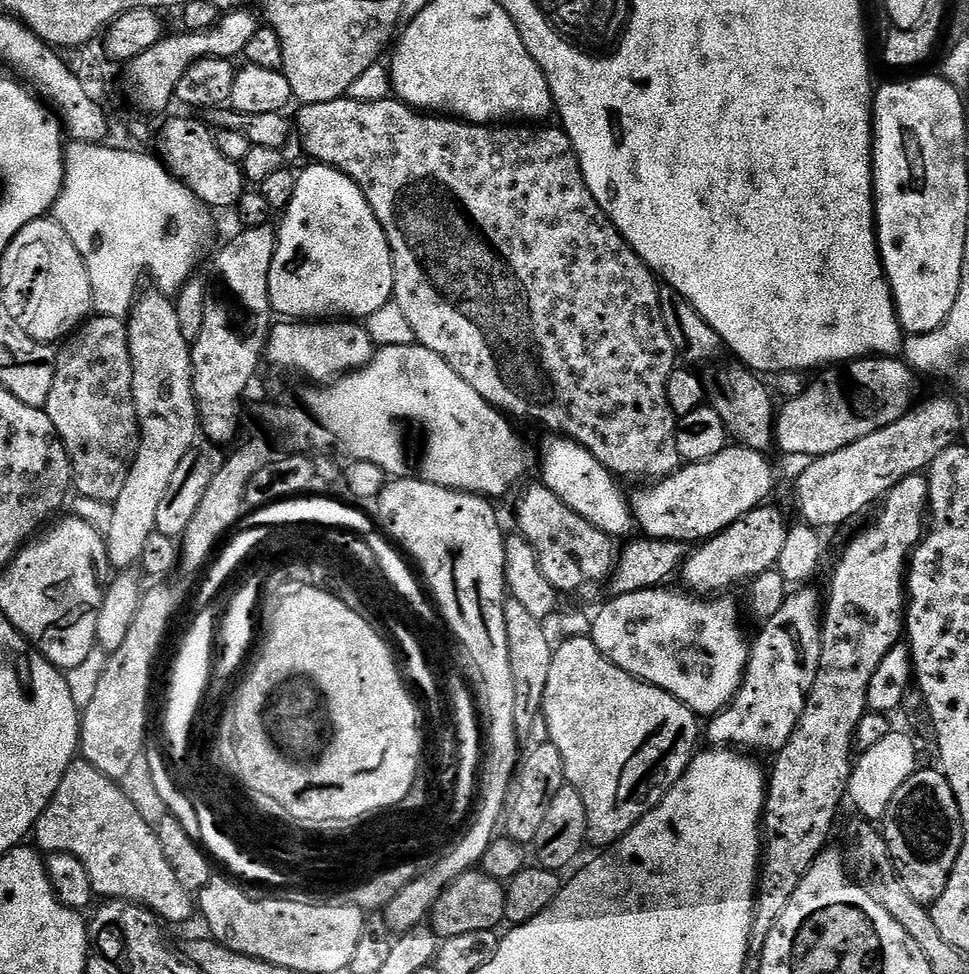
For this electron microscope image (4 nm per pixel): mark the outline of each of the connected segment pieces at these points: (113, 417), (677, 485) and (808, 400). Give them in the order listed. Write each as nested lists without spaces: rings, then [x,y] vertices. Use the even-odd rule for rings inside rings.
[[[93,315],[63,341],[62,347],[56,357],[54,386],[50,386],[50,398],[43,409],[48,413],[50,422],[54,422],[54,430],[64,443],[64,449],[72,463],[75,491],[80,491],[79,495],[83,499],[113,505],[116,503],[116,492],[113,490],[119,489],[126,482],[126,474],[130,474],[136,448],[140,445],[140,423],[136,421],[132,393],[134,374],[127,323],[118,316]],[[96,484],[109,484],[112,489],[100,489]]]
[[[729,446],[706,462],[684,464],[670,475],[631,493],[632,519],[645,537],[654,540],[703,542],[726,530],[750,510],[761,507],[776,484],[772,464],[763,452]]]
[[[877,354],[825,367],[802,394],[783,401],[784,409],[779,409],[774,429],[775,447],[788,456],[825,456],[890,426],[890,422],[898,422],[914,406],[918,376],[903,359],[892,359],[896,358]]]

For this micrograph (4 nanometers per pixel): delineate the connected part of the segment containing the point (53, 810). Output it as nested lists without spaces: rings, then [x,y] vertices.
[[[82,758],[72,761],[62,778],[62,786],[58,786],[50,806],[46,806],[42,818],[38,818],[34,829],[34,844],[44,854],[74,854],[86,866],[97,897],[131,900],[142,904],[152,909],[161,921],[169,925],[186,923],[192,912],[194,916],[193,893],[188,892],[186,886],[182,886],[178,874],[174,872],[166,854],[163,853],[159,831],[142,818],[134,802],[117,781],[111,780],[102,770],[98,770]]]

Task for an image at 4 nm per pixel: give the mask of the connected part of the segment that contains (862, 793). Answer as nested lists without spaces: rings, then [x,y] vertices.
[[[890,730],[882,742],[870,746],[870,750],[860,752],[852,766],[852,777],[848,783],[847,799],[861,812],[868,822],[883,821],[886,810],[898,794],[902,782],[906,782],[918,770],[916,764],[916,744],[904,732]]]

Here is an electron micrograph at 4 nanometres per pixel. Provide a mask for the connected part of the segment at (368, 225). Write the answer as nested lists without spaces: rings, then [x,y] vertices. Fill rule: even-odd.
[[[319,162],[309,163],[309,168],[298,175],[298,190],[294,190],[294,198],[290,206],[283,209],[284,221],[278,224],[276,233],[276,253],[274,262],[270,266],[270,302],[273,313],[280,318],[295,318],[300,322],[320,322],[325,318],[366,318],[374,314],[374,310],[382,310],[393,299],[392,287],[394,286],[394,266],[392,265],[392,251],[388,245],[386,234],[370,206],[370,202],[364,197],[364,191],[355,184],[346,173],[339,168],[332,168],[328,164]]]

